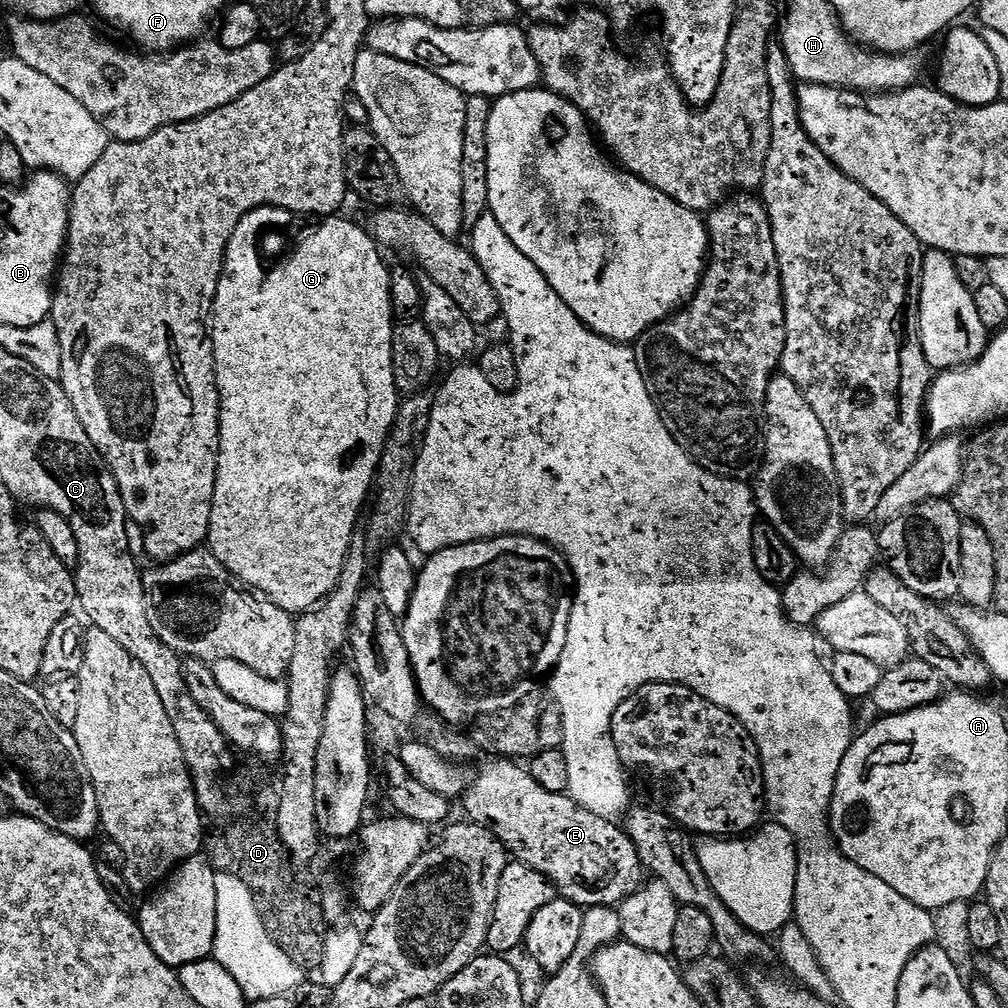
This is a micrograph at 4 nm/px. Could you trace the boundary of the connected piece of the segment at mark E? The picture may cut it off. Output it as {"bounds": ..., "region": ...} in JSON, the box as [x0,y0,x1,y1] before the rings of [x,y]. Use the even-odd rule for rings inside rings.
{"bounds":[462,758,646,909],"region":[[[499,758],[500,760],[488,760],[480,768],[480,777],[471,781],[470,787],[462,797],[464,803],[464,812],[471,823],[482,826],[486,830],[490,830],[495,836],[502,841],[505,850],[513,861],[530,866],[534,870],[538,870],[538,874],[542,874],[547,880],[551,881],[552,887],[557,889],[559,895],[563,899],[574,902],[583,906],[585,909],[599,908],[601,906],[619,906],[628,896],[633,896],[646,880],[646,869],[640,862],[640,855],[634,846],[634,842],[629,838],[627,831],[619,823],[607,820],[606,818],[598,818],[598,814],[590,814],[590,810],[580,807],[572,801],[571,796],[563,792],[551,792],[550,790],[542,790],[542,786],[538,786],[538,782],[534,782],[534,778],[528,773],[527,767],[519,768],[517,761],[512,758]]]}

